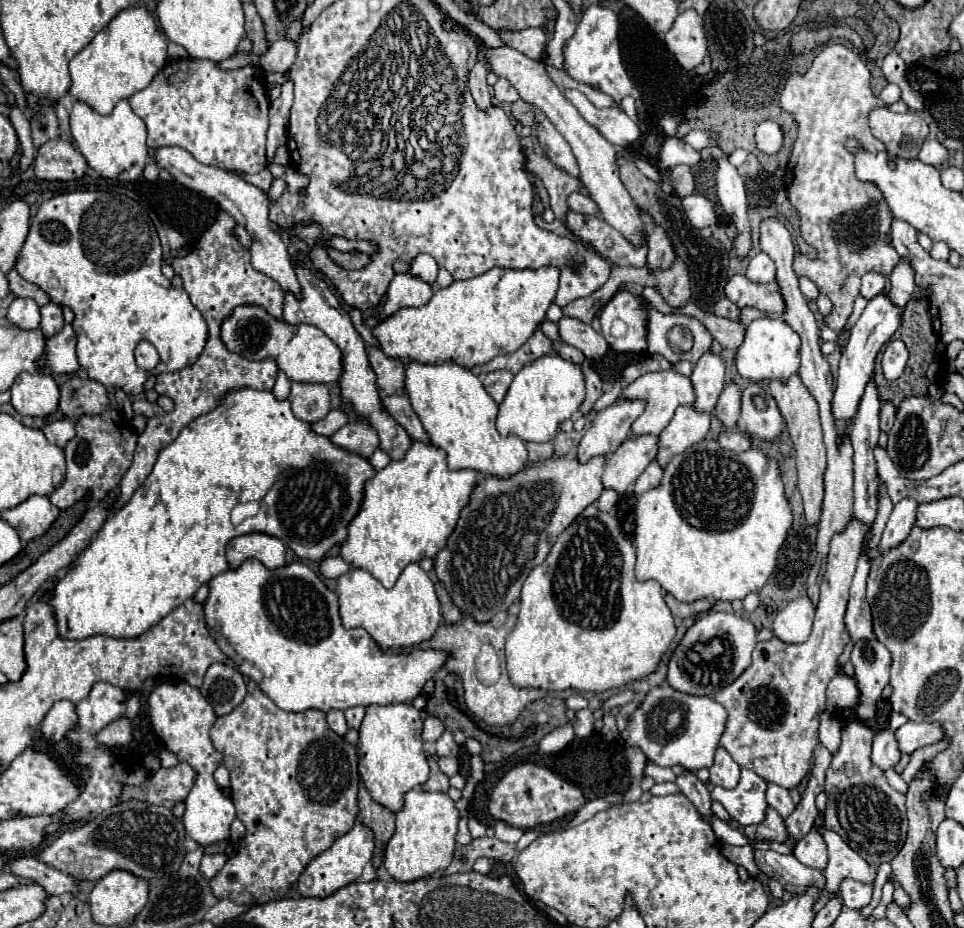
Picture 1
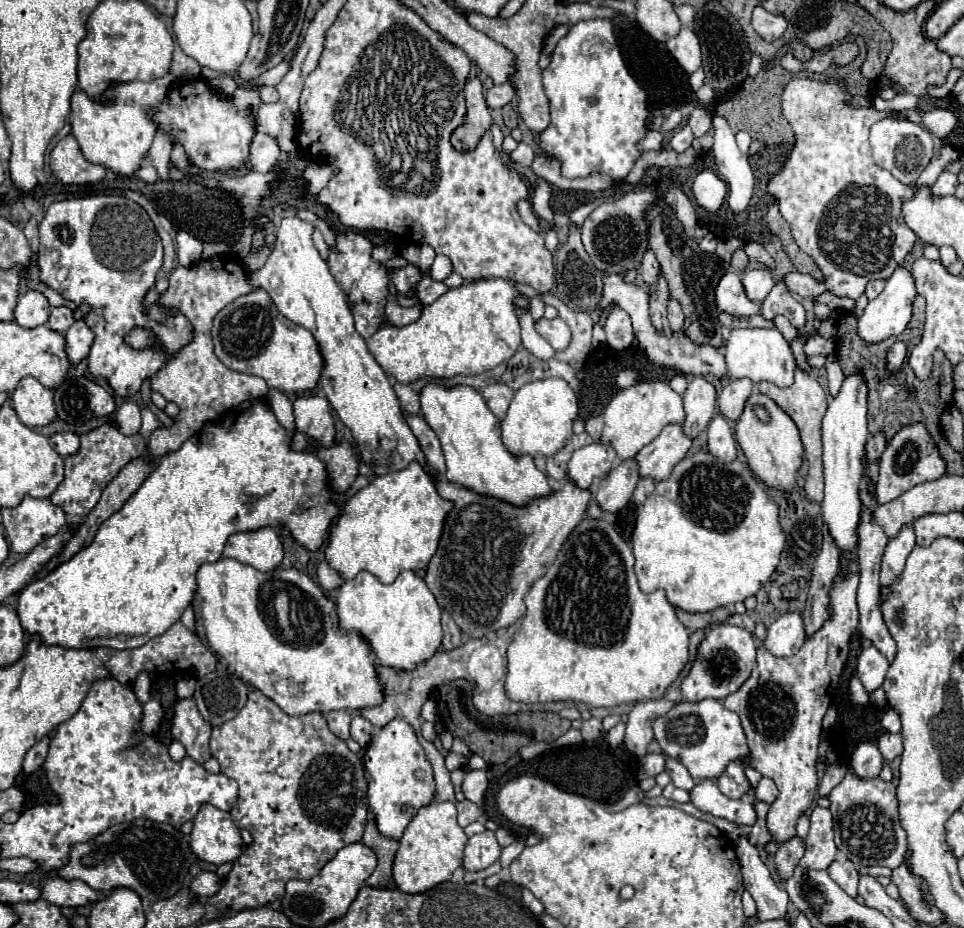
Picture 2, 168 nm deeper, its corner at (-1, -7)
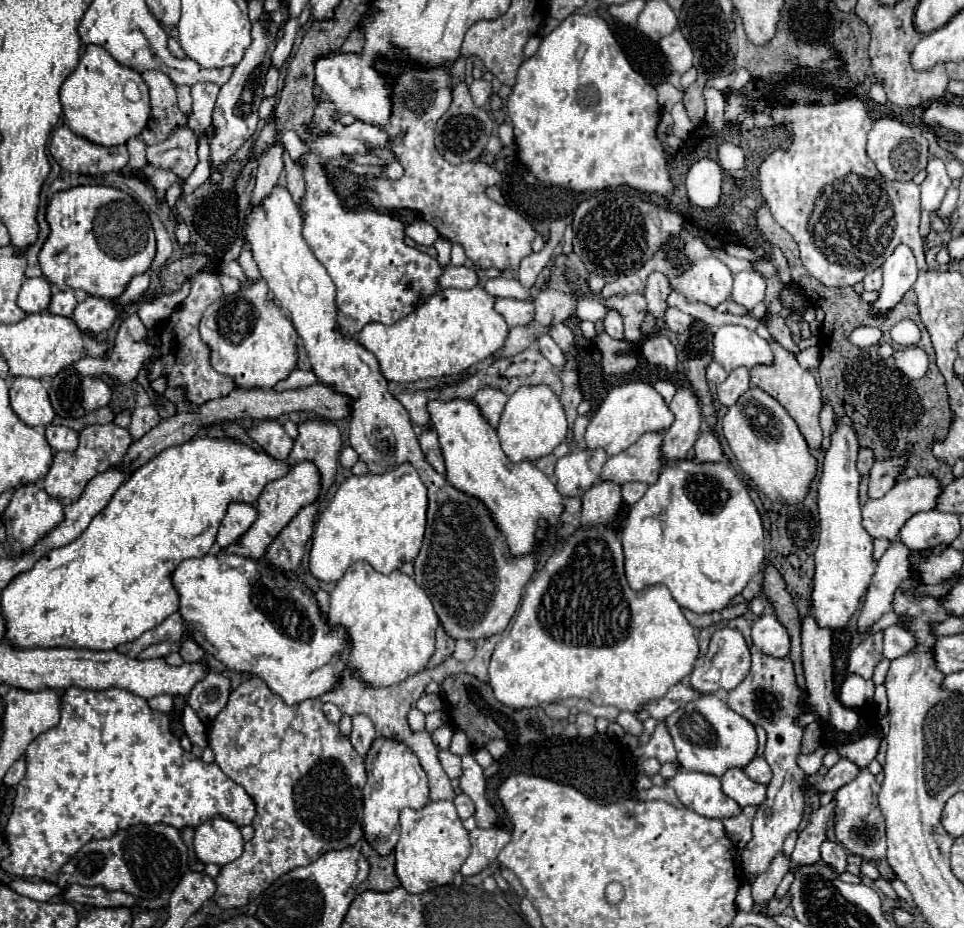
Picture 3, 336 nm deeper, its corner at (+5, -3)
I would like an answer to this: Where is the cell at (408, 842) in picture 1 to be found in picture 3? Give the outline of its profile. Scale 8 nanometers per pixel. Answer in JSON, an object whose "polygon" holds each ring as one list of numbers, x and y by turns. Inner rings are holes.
{"polygon":[[430,802,422,810,404,808,400,812,400,840,396,844,396,874,410,894,420,894,436,886,452,884,454,874,470,856,468,830,456,814,452,802]]}

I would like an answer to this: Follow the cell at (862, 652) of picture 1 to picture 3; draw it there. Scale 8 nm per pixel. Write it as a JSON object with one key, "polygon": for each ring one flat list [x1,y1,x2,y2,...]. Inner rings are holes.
{"polygon":[[882,630,872,634,868,640,864,640,848,660,848,672,860,674,862,678,870,680,874,666,882,660]]}

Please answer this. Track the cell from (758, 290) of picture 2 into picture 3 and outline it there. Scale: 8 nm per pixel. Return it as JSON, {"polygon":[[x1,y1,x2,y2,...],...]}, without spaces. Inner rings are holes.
{"polygon":[[738,272,734,274,734,288,732,300,742,304,744,308,754,308,758,302,764,300,766,280,758,272]]}

